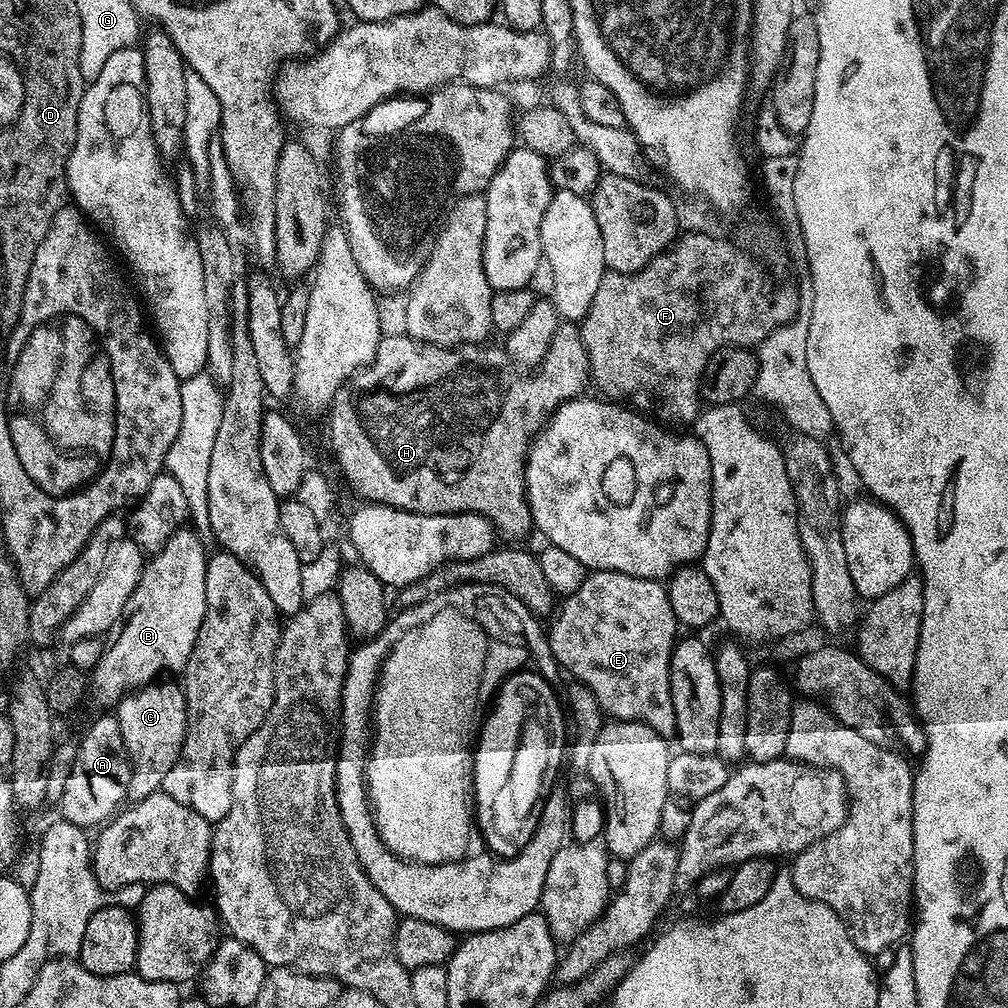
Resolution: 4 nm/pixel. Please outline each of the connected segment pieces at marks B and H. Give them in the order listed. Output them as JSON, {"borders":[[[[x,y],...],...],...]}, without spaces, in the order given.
{"borders":[[[[181,526],[145,563],[138,586],[134,586],[134,594],[130,594],[130,602],[126,602],[120,620],[106,633],[102,658],[98,658],[90,673],[90,700],[92,696],[100,710],[111,709],[127,693],[157,683],[167,677],[164,676],[167,672],[183,673],[188,665],[202,618],[206,618],[206,566],[209,553],[204,552],[204,544],[199,539],[203,540],[191,527]]],[[[562,322],[556,327],[554,338],[546,350],[546,354],[535,365],[534,370],[525,370],[517,365],[503,347],[484,348],[483,343],[445,346],[442,344],[423,344],[413,336],[385,335],[381,339],[374,358],[366,367],[358,369],[348,377],[334,394],[332,403],[326,409],[328,416],[328,436],[332,439],[332,452],[336,455],[336,464],[344,475],[344,480],[360,495],[359,499],[373,504],[388,504],[391,508],[401,508],[407,512],[418,514],[454,514],[456,512],[473,512],[485,516],[505,541],[520,542],[529,531],[533,531],[532,511],[528,505],[528,488],[524,485],[524,462],[528,458],[528,449],[544,427],[549,415],[563,406],[568,400],[577,399],[584,387],[589,387],[588,355],[586,346],[580,341],[580,330],[575,323]]]]}

